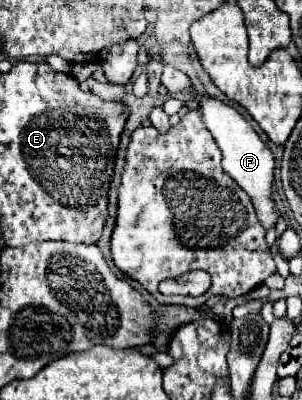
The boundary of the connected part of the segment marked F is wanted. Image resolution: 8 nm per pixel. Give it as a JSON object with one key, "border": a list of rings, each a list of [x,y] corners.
{"border":[[[213,97],[197,99],[197,103],[199,103],[199,111],[203,115],[205,127],[211,131],[211,135],[215,137],[215,141],[223,153],[223,159],[221,159],[223,171],[227,171],[227,175],[231,175],[235,179],[235,183],[243,191],[247,191],[265,231],[273,229],[281,217],[281,213],[275,205],[275,197],[273,197],[273,169],[275,169],[273,153],[265,147],[265,143],[259,139],[259,135],[253,131],[253,127],[241,117],[241,113],[237,109],[233,109],[229,103],[221,101],[221,99],[213,99]]]}

